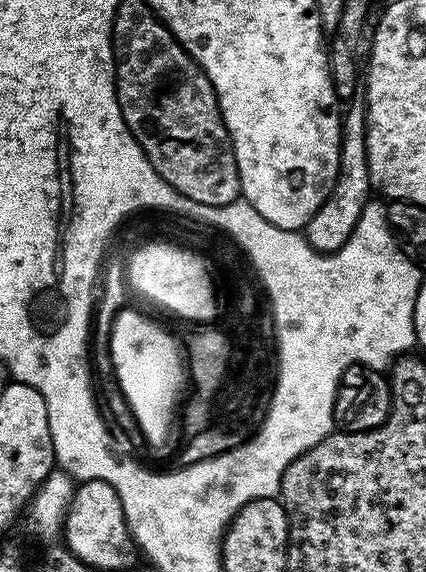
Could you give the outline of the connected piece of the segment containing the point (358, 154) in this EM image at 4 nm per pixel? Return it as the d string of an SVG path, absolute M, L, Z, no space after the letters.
M356 94L346 105L341 116L341 146L339 147L339 169L333 190L329 198L309 218L305 235L309 246L318 252L336 252L349 242L357 222L361 218L361 210L373 196L371 179L369 178L369 150L367 149L367 98Z

